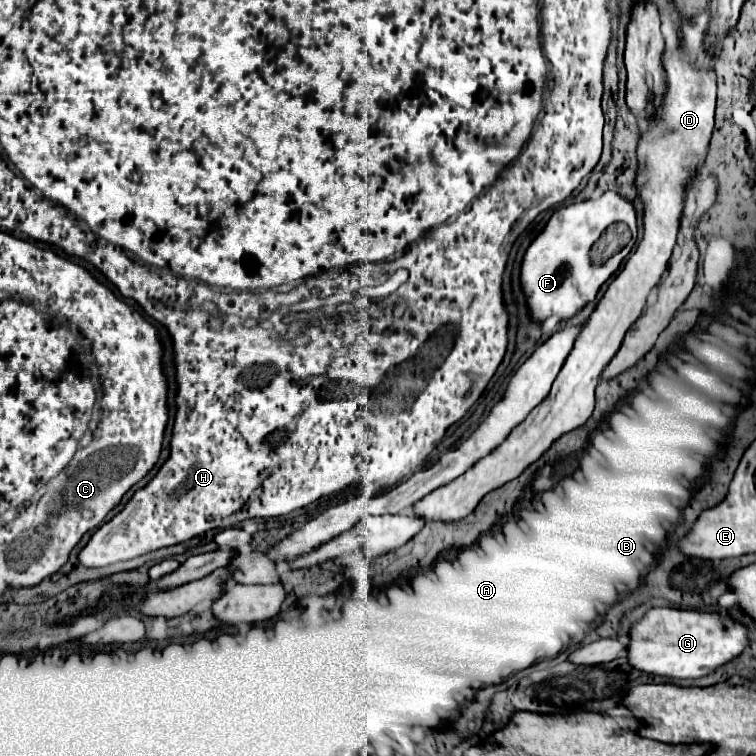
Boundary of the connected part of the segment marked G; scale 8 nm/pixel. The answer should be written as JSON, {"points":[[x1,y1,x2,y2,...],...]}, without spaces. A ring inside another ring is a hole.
{"points":[[653,607,645,613,645,617,631,625,629,629,629,645,627,645,627,661,633,669,647,673,647,675,659,675,669,679,697,679,711,671,715,671,719,665,731,661,737,657,747,645,747,631,739,623,733,623,729,617,723,617,719,613,699,613,696,610,682,610,670,607]]}

